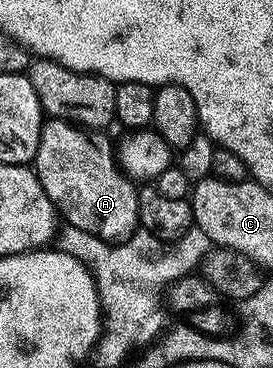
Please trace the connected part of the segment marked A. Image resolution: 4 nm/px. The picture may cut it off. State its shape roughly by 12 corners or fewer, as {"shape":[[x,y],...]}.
{"shape":[[46,119],[35,171],[68,227],[120,242],[138,189],[104,131]]}

